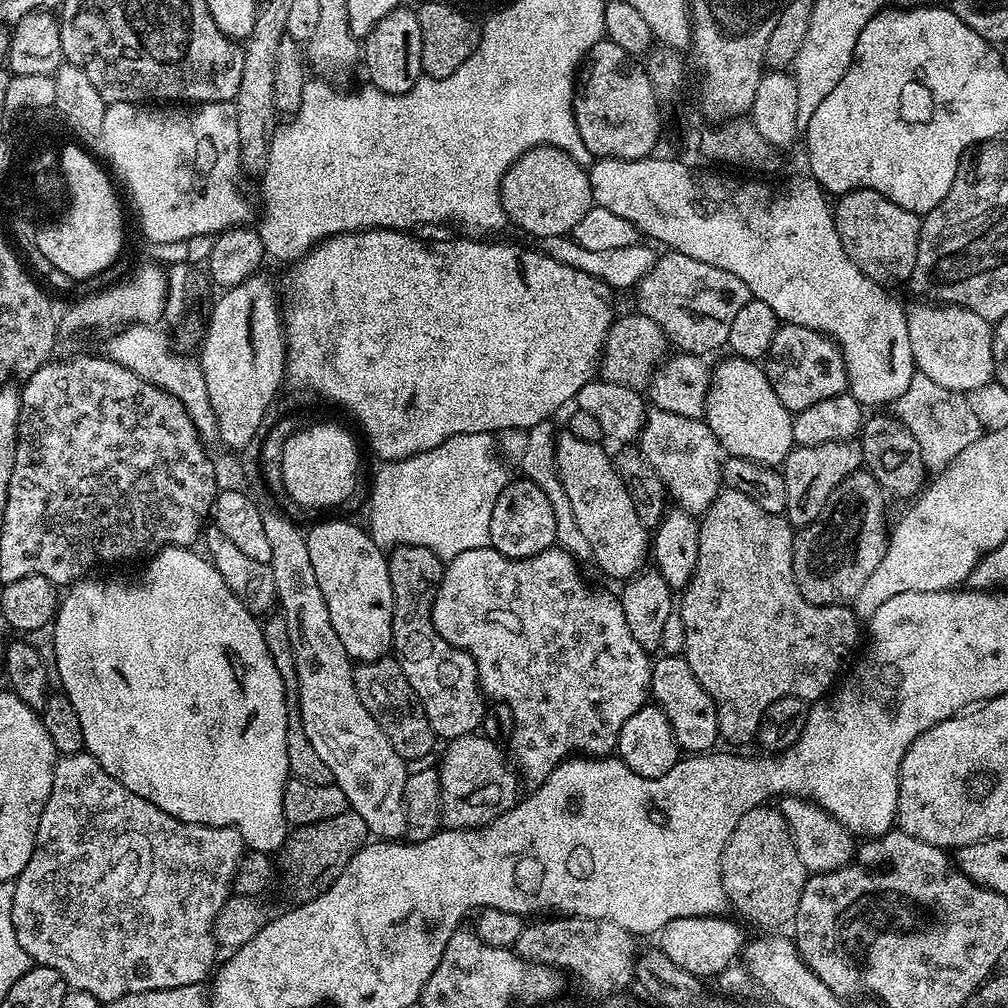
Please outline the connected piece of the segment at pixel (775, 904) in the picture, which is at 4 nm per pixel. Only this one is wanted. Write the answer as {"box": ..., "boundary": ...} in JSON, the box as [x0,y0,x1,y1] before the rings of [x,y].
{"box":[722,806,810,930],"boundary":[[[757,806],[750,809],[734,826],[730,842],[722,854],[722,886],[728,895],[728,904],[745,912],[752,920],[772,930],[775,924],[791,925],[796,919],[798,902],[810,875],[802,866],[800,851],[779,807]]]}

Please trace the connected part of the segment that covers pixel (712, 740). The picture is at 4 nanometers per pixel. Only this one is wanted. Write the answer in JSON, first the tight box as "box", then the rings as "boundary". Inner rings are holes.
{"box":[650,655,721,754],"boundary":[[[661,655],[652,665],[652,687],[650,696],[666,714],[674,730],[676,741],[688,754],[704,754],[717,747],[716,740],[721,739],[718,726],[718,710],[710,694],[694,676],[694,670],[684,661],[683,655]]]}

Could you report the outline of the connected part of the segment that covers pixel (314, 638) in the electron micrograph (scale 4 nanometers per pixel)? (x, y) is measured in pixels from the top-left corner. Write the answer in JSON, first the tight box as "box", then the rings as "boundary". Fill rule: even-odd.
{"box":[262,511,410,842],"boundary":[[[283,511],[278,514],[262,513],[262,527],[265,528],[266,538],[270,542],[271,567],[276,586],[275,599],[278,601],[278,608],[280,606],[279,611],[286,618],[286,630],[290,634],[290,646],[298,674],[300,713],[306,738],[310,738],[310,746],[318,750],[318,758],[322,758],[326,766],[330,766],[332,779],[340,787],[342,794],[346,794],[349,809],[364,819],[369,833],[384,842],[399,841],[403,837],[400,835],[403,832],[405,835],[410,828],[410,812],[405,807],[404,798],[404,787],[410,775],[409,765],[404,757],[396,753],[394,746],[370,714],[370,710],[362,706],[358,690],[354,690],[354,661],[346,646],[342,646],[342,638],[334,634],[330,610],[326,606],[326,598],[322,598],[322,586],[318,586],[318,574],[314,574],[314,565],[310,562],[307,535],[302,528],[300,532],[299,526]]]}

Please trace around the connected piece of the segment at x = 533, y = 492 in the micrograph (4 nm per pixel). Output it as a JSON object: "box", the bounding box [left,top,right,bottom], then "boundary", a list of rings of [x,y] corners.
{"box":[490,478,556,560],"boundary":[[[527,478],[513,479],[498,494],[494,514],[490,518],[490,545],[511,560],[525,560],[534,554],[542,554],[556,544],[554,506],[542,494],[536,483]]]}

